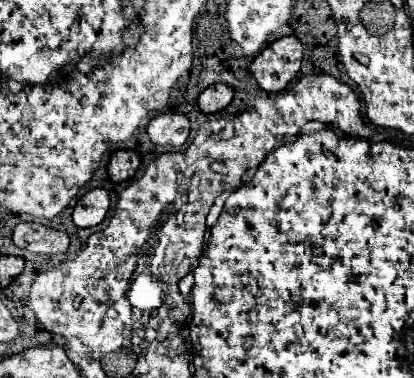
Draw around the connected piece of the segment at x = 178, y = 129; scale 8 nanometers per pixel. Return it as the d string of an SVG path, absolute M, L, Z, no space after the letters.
M165 113L151 119L147 133L157 145L175 145L181 147L189 137L191 125L183 113Z

